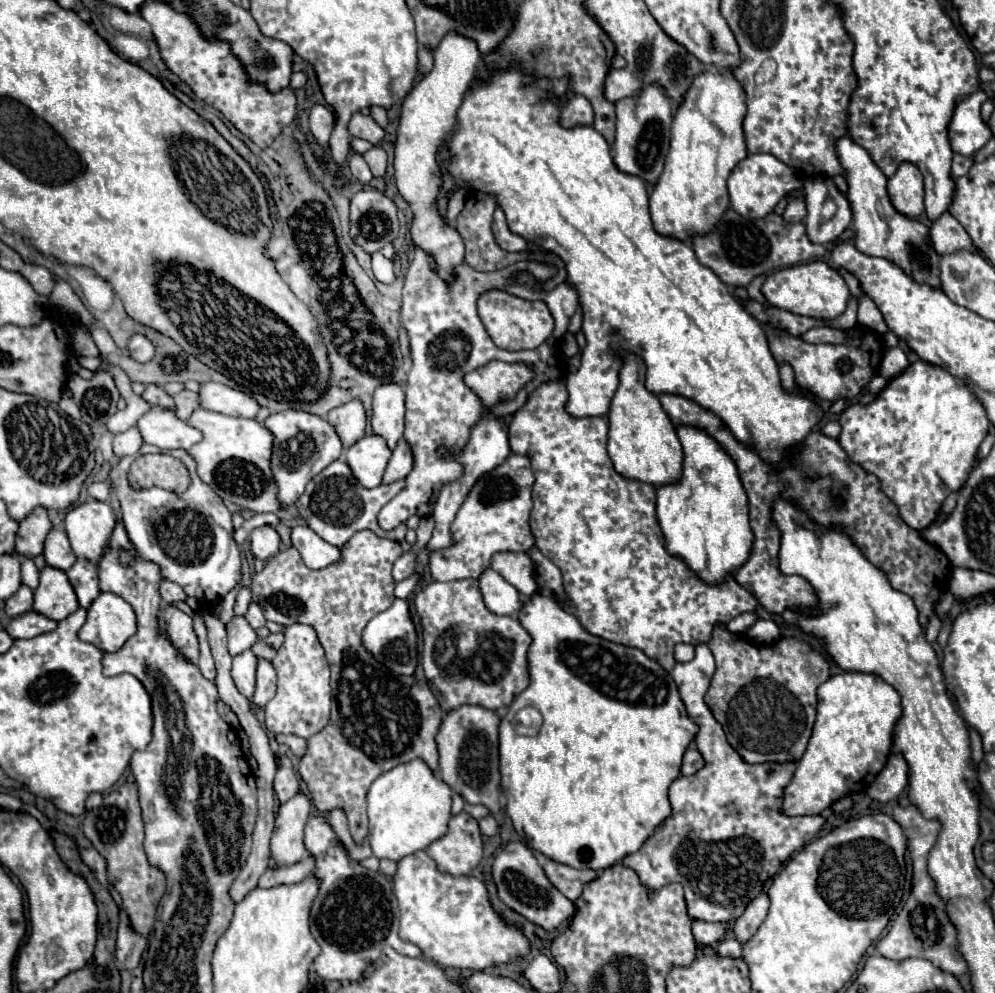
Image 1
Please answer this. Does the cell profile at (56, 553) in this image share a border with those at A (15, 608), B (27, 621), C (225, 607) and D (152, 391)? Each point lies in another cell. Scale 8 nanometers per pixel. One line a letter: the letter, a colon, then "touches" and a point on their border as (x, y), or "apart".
A: apart
B: apart
C: apart
D: apart

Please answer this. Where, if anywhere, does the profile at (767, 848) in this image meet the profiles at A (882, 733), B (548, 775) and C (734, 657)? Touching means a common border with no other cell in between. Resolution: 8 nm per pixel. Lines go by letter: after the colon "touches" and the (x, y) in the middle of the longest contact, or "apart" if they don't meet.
A: touches (783, 799)
B: touches (661, 825)
C: touches (722, 726)

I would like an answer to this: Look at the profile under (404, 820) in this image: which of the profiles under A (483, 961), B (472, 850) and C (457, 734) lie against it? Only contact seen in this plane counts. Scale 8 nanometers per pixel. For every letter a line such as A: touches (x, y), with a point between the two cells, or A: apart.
A: touches (410, 853)
B: touches (441, 835)
C: touches (445, 782)

